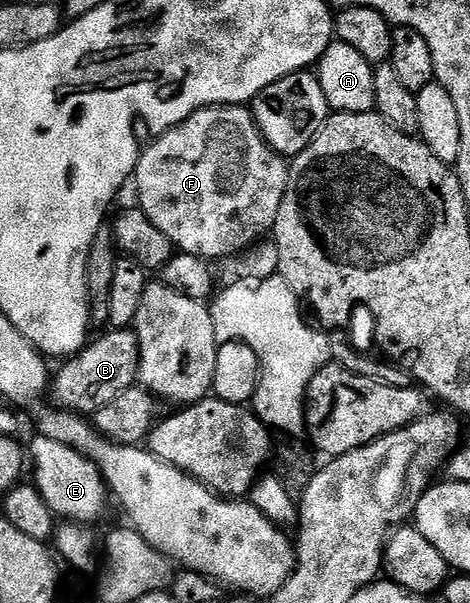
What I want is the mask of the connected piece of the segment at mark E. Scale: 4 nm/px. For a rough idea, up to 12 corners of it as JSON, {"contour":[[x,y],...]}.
{"contour":[[41,435],[28,445],[33,484],[70,523],[106,513],[102,472]]}

